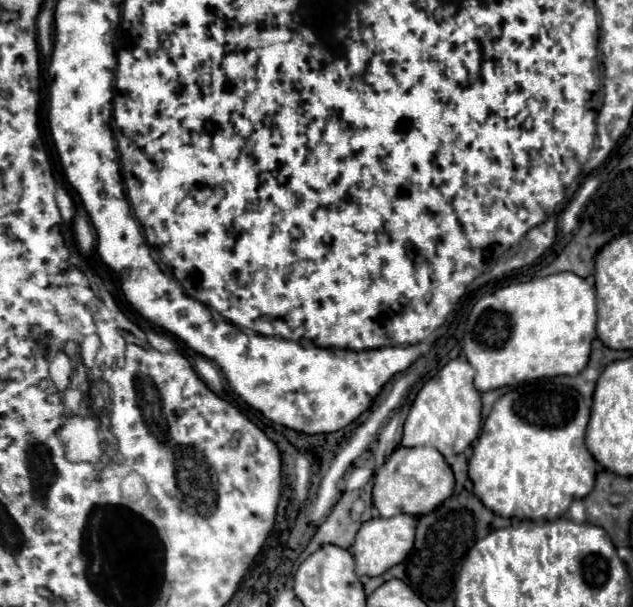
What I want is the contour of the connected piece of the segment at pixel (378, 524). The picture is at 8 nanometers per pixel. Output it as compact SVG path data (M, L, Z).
M398 514L392 518L372 518L364 522L360 532L356 534L356 542L348 548L356 560L356 574L380 576L388 568L400 564L414 546L414 528L416 528L416 518L408 514Z

